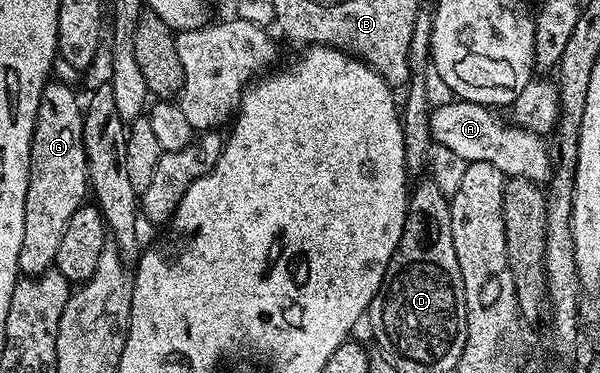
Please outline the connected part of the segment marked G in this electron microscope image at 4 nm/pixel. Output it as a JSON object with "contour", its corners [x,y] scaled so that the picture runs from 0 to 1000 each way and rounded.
{"contour":[[[93,212],[75,228],[57,362],[50,394],[50,480],[43,501],[43,609],[37,630],[37,673],[30,684],[35,735],[78,732],[93,708],[97,662],[103,654],[103,619],[117,598],[117,576],[142,547],[148,525],[143,405],[138,399],[137,271],[113,228]]]}

